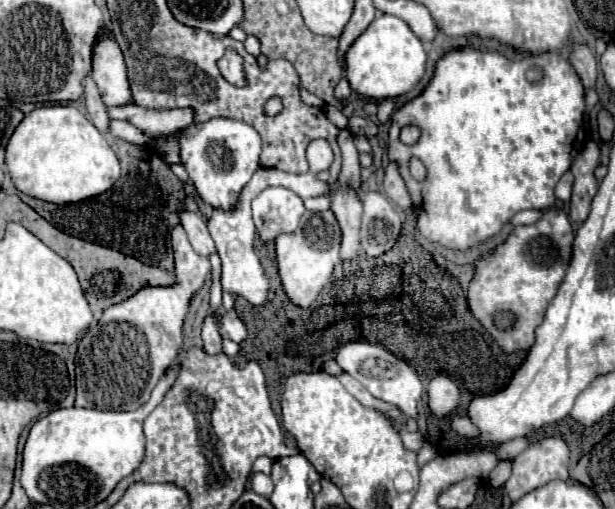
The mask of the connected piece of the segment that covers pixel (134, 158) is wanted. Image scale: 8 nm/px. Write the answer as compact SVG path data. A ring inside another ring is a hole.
M113 139L113 151L121 161L121 177L109 191L99 197L71 205L53 205L29 195L19 197L51 225L63 229L73 237L113 247L125 255L133 255L147 265L173 271L173 251L167 243L167 233L171 231L173 223L179 223L179 213L185 209L185 203L179 199L185 197L183 183L175 177L169 165L149 147L139 147L123 139ZM107 205L111 205L111 209ZM131 215L133 221L129 221Z

